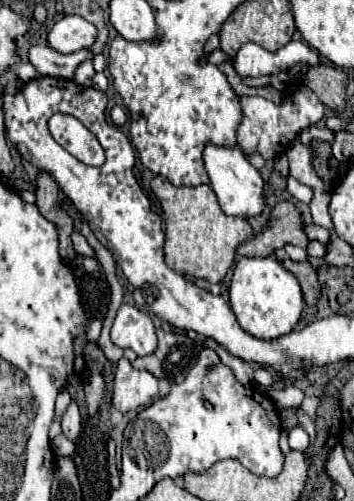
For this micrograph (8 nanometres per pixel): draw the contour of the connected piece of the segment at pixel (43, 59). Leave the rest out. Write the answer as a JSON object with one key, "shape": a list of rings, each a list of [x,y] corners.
{"shape":[[[33,45],[29,49],[29,61],[41,75],[63,77],[63,79],[73,79],[75,69],[83,61],[91,61],[93,57],[95,57],[95,53],[89,49],[81,49],[81,51],[69,53],[69,55],[63,55],[55,49],[51,49],[49,45]]]}

